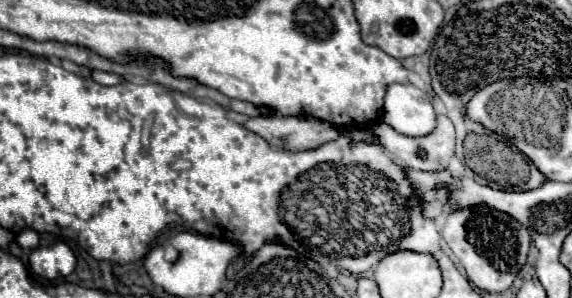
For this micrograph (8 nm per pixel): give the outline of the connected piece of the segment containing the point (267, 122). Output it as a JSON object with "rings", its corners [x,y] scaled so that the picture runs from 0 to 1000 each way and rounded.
{"rings":[[[446,389],[425,423],[491,510],[551,503],[593,463],[593,436],[579,409],[544,389]]]}

